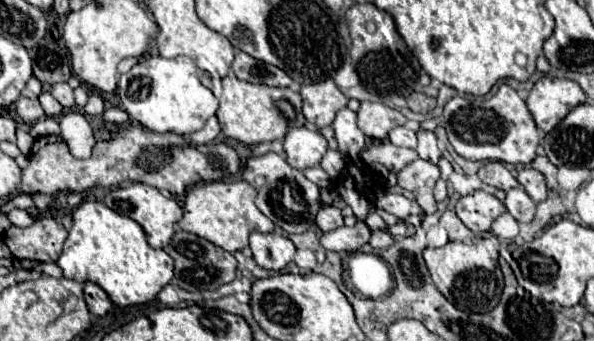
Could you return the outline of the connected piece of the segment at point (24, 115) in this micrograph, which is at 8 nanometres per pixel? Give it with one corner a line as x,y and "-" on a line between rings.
19,98
17,100
17,116
27,122
27,124
33,124
37,122
39,118
43,118
43,108
39,104
37,98

